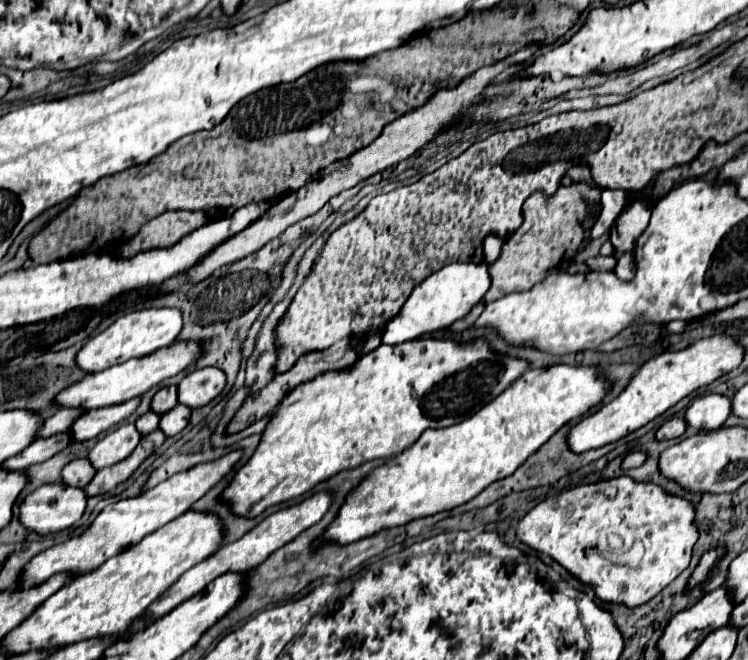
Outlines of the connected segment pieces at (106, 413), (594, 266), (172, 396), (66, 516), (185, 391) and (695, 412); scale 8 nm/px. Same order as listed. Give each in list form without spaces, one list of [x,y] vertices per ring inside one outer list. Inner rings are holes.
[[[133,398],[133,400],[117,404],[117,406],[87,410],[85,416],[75,420],[75,424],[69,432],[73,432],[73,436],[77,436],[77,442],[91,440],[91,438],[99,436],[101,432],[109,430],[111,426],[125,422],[139,408],[139,402],[141,402],[141,398]]]
[[[595,256],[595,258],[587,260],[587,266],[593,272],[609,272],[615,268],[615,264],[617,264],[617,258],[613,258],[613,256]]]
[[[177,386],[161,388],[161,390],[155,394],[153,402],[151,402],[151,410],[157,412],[157,414],[165,414],[165,412],[169,412],[171,408],[175,408],[177,402],[179,402],[179,400],[177,400]]]
[[[47,484],[31,492],[19,512],[25,528],[37,534],[53,534],[73,526],[87,508],[87,494],[65,484]]]
[[[201,368],[187,374],[179,384],[179,400],[189,408],[201,408],[215,400],[227,384],[225,372],[219,368]]]
[[[707,394],[697,398],[685,414],[689,426],[697,430],[717,430],[731,414],[731,400],[721,394]]]

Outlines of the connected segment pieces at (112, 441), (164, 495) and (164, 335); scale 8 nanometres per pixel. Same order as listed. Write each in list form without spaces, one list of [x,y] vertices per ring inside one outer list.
[[[123,424],[121,428],[107,434],[103,440],[95,444],[95,448],[89,452],[89,460],[95,470],[119,464],[131,456],[139,440],[141,440],[141,434],[137,432],[135,424]]]
[[[233,450],[233,452],[221,456],[213,462],[197,464],[197,466],[185,470],[185,472],[173,474],[165,482],[157,484],[151,490],[141,492],[135,498],[125,498],[125,500],[119,500],[119,502],[107,506],[105,510],[101,510],[101,514],[95,518],[95,522],[81,536],[75,536],[67,542],[61,542],[61,544],[51,546],[49,550],[45,550],[41,554],[37,554],[23,568],[19,586],[21,588],[25,588],[25,586],[31,588],[31,586],[43,584],[45,580],[49,580],[57,572],[73,572],[77,576],[77,574],[91,572],[93,568],[99,568],[99,564],[103,564],[111,556],[123,552],[131,544],[137,544],[147,534],[159,530],[167,522],[171,522],[177,516],[181,516],[183,512],[187,512],[201,496],[205,496],[223,476],[227,476],[231,472],[231,468],[239,462],[241,456],[243,456],[243,450]]]
[[[143,308],[129,312],[119,320],[115,320],[107,330],[93,336],[77,354],[77,364],[87,372],[101,372],[105,368],[123,364],[129,358],[141,358],[173,344],[181,334],[181,328],[183,328],[183,316],[179,308]]]

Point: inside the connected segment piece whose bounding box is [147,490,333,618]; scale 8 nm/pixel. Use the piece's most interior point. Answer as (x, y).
(280, 528)

